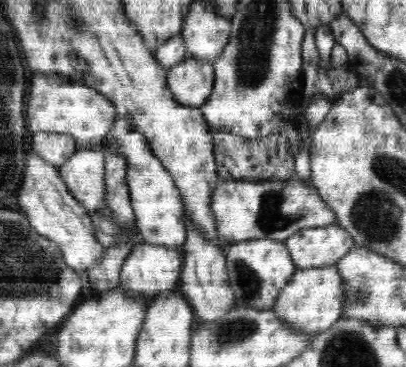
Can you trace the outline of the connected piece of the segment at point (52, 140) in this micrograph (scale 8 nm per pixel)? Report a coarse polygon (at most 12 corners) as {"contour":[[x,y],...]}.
{"contour":[[32,133],[32,151],[59,168],[75,154],[75,138]]}

